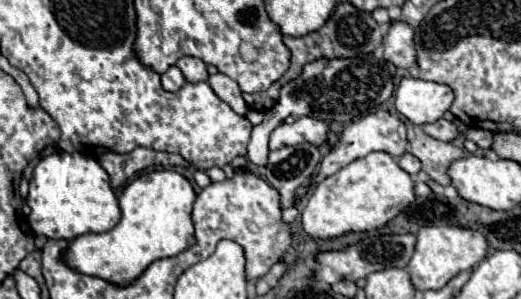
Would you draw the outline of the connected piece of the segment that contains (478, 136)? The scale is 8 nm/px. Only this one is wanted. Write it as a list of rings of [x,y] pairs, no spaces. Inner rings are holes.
[[[468,127],[464,133],[466,139],[474,141],[480,149],[490,149],[492,147],[492,133],[484,131],[484,129],[476,129],[476,127]]]

